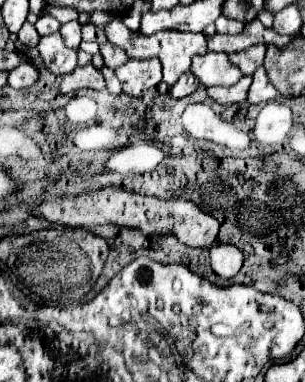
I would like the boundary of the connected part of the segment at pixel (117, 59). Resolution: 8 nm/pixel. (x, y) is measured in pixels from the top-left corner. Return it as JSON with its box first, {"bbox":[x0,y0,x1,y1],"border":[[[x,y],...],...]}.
{"bbox":[100,41,130,69],"border":[[[110,41],[100,47],[100,53],[104,55],[104,65],[110,67],[110,69],[118,69],[120,65],[124,65],[130,59],[122,47],[118,47],[118,45],[110,43]]]}

